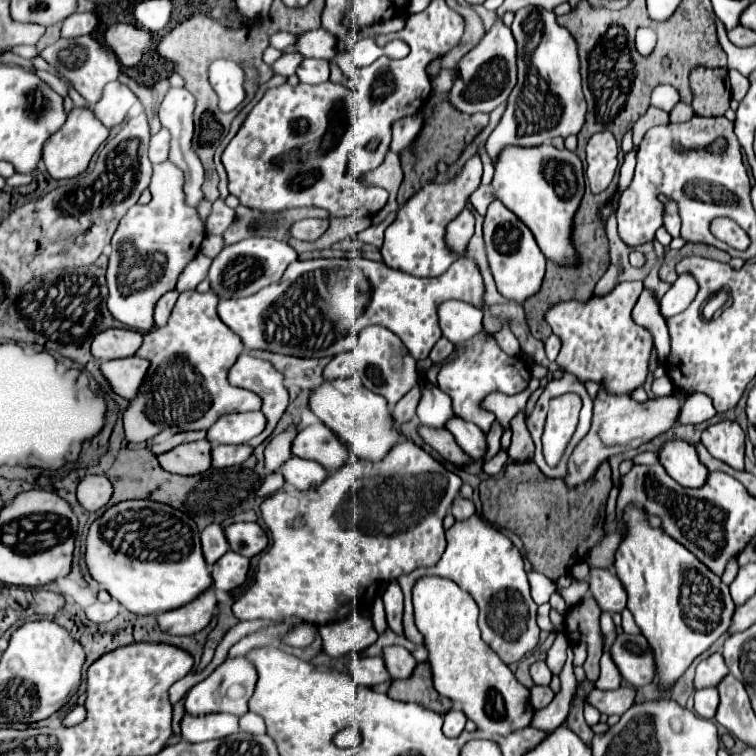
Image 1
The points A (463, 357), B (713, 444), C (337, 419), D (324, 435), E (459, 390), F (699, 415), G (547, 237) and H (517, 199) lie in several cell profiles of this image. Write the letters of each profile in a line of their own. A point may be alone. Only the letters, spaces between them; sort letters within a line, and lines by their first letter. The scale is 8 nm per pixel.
A E
B
C
D
F
G H

